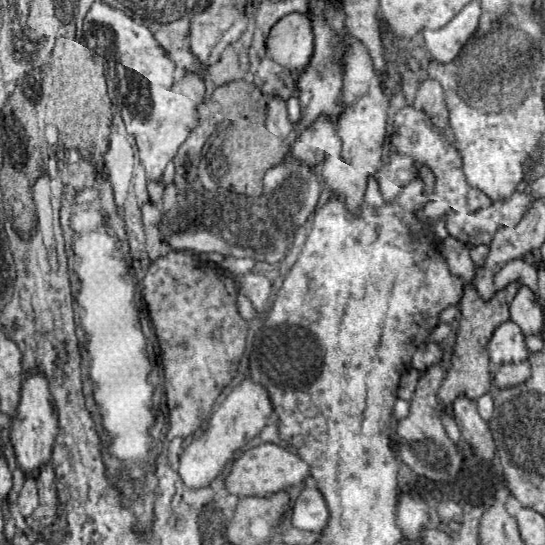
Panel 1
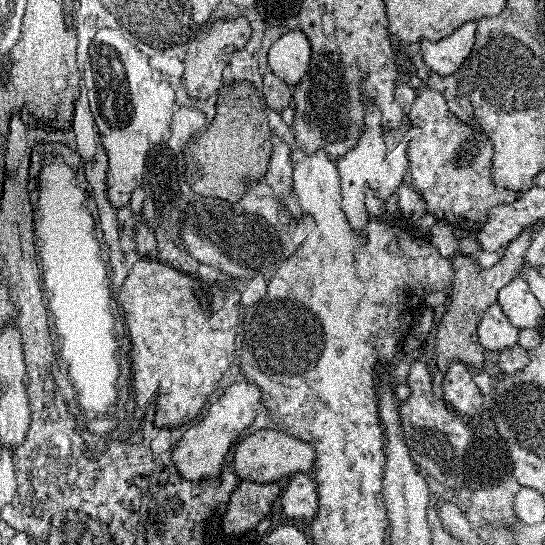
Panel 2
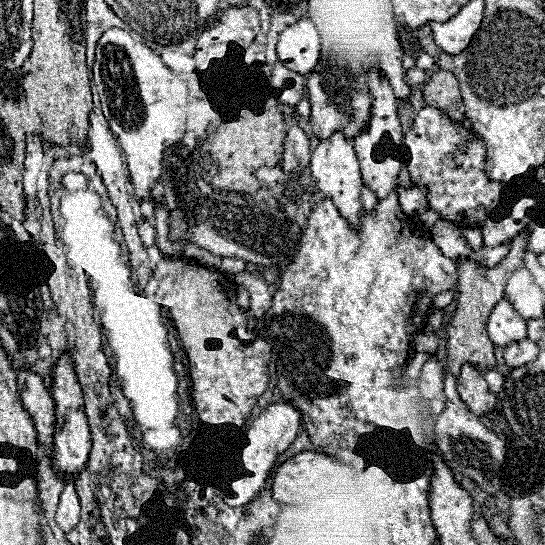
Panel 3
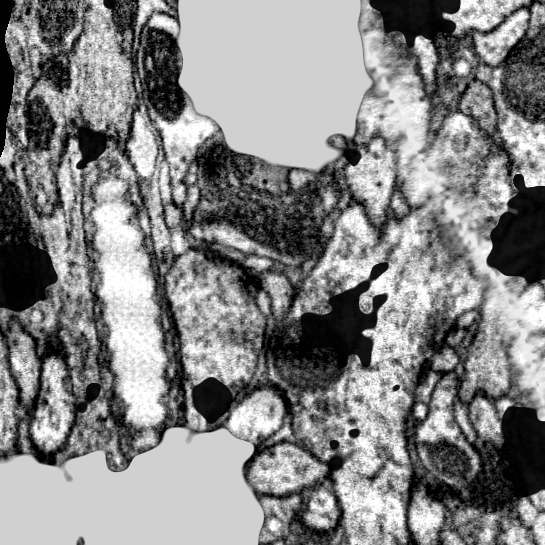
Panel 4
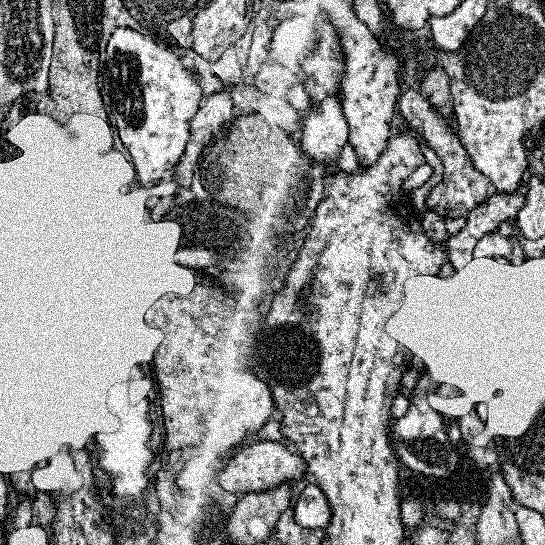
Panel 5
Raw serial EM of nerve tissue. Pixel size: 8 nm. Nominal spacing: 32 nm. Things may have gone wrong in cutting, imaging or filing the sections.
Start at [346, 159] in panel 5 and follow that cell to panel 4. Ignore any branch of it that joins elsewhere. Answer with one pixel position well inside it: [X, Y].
[399, 208]

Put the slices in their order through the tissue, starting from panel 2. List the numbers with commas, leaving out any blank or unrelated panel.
2, 3, 4, 1, 5

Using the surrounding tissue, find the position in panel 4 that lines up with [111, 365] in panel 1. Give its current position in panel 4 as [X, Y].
[130, 358]

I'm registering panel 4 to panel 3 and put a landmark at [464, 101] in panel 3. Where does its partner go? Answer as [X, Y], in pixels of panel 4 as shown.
[496, 112]

